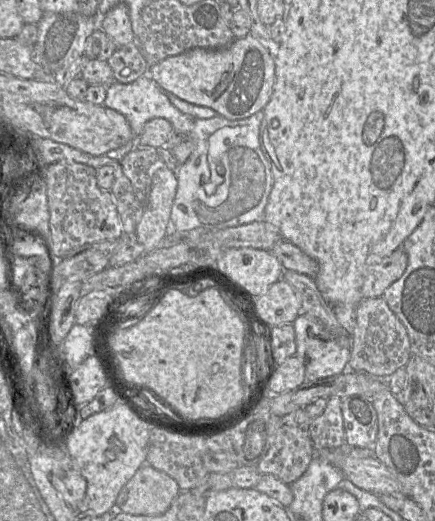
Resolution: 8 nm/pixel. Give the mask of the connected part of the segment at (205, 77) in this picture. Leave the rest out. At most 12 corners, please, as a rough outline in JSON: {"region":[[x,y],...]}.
{"region":[[250,34],[148,68],[164,90],[229,120],[263,111],[274,51]]}

